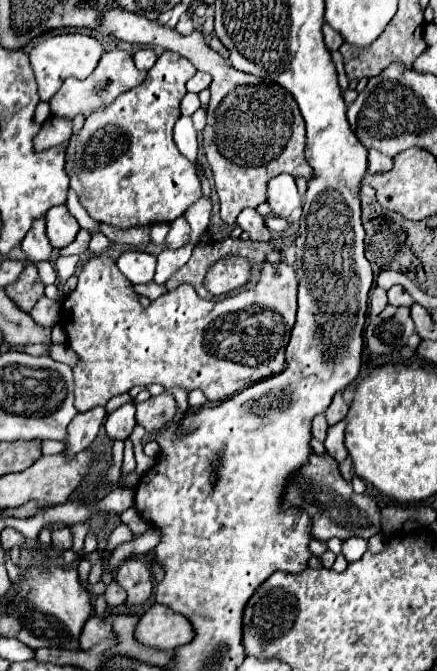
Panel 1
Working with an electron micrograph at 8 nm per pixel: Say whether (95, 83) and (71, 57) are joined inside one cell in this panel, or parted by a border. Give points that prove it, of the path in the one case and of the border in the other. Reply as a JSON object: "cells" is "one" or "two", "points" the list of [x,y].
{"cells":"two","points":[[49,102],[52,96],[62,87],[66,78],[76,77],[84,79],[90,76],[104,52]]}

